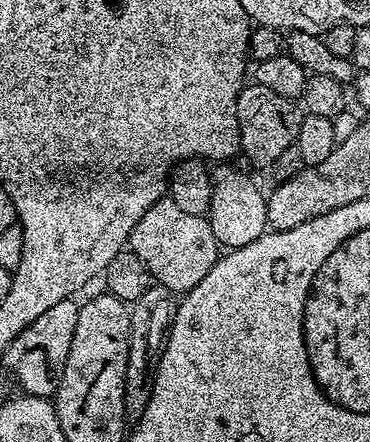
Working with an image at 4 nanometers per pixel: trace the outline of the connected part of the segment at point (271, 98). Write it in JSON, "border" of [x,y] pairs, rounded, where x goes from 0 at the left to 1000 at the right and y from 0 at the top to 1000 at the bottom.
{"border":[[[670,188],[646,206],[635,242],[635,285],[646,294],[654,351],[668,351],[689,371],[741,373],[768,339],[795,335],[803,294],[814,294],[819,267],[822,256],[795,224],[762,219],[700,188]]]}

